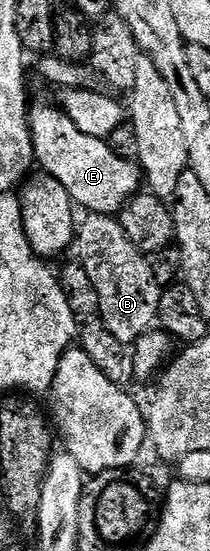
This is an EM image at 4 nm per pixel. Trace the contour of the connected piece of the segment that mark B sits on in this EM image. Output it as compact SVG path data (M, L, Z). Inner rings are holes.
M88 213L77 228L78 263L83 265L89 282L97 290L98 319L123 344L134 345L135 339L152 331L159 319L159 293L161 291L153 270L149 270L146 255L125 234L114 215Z

